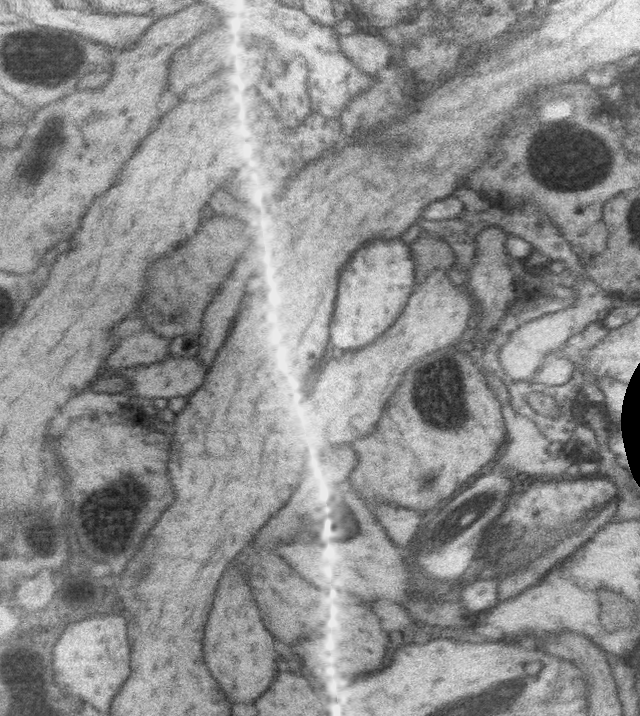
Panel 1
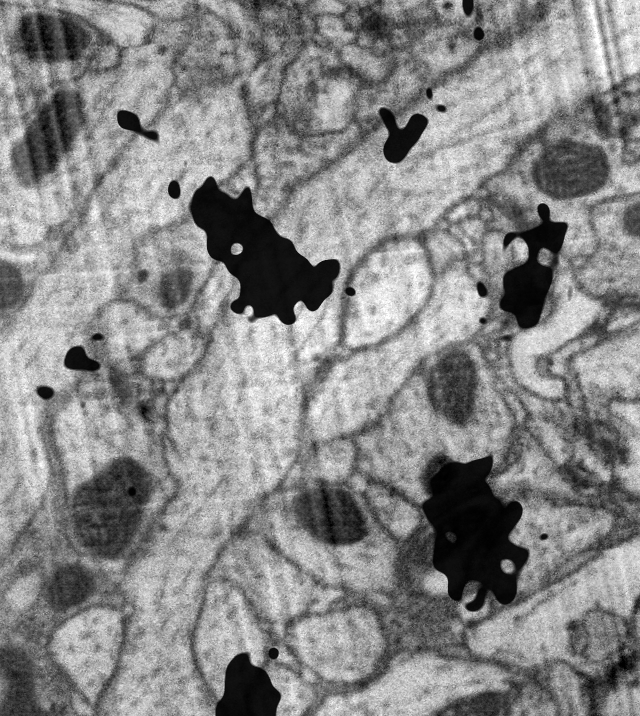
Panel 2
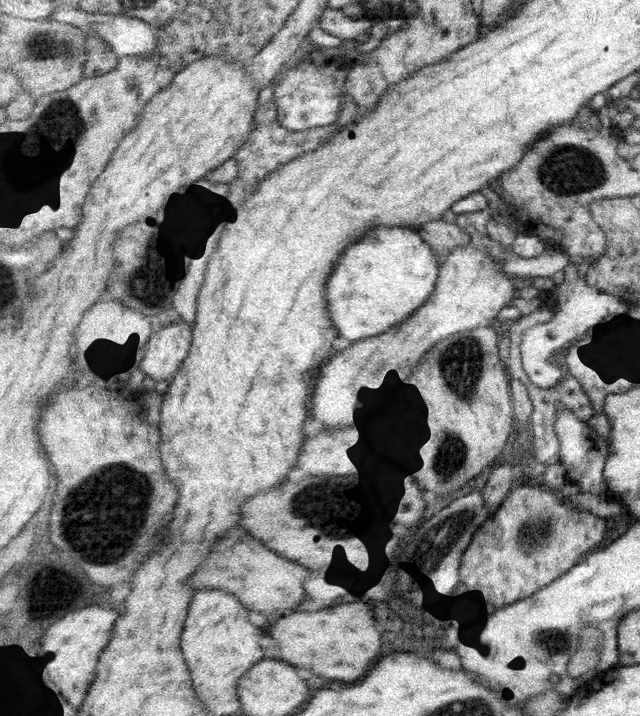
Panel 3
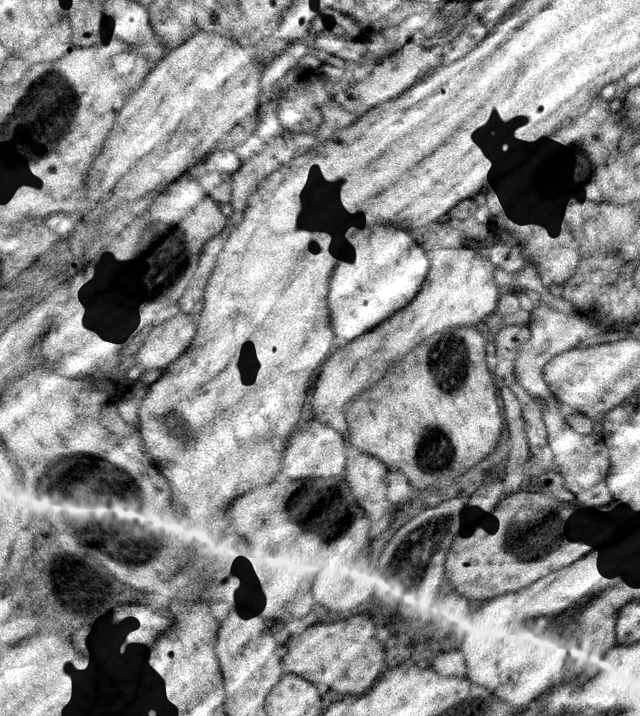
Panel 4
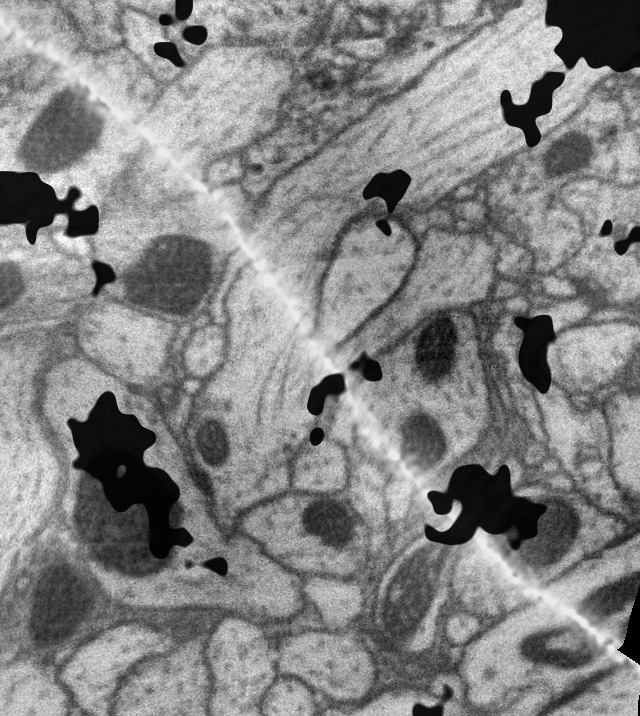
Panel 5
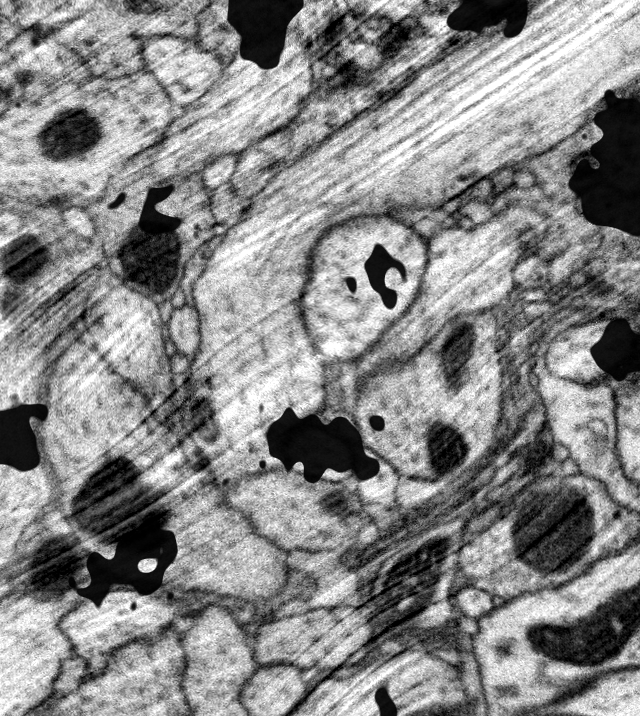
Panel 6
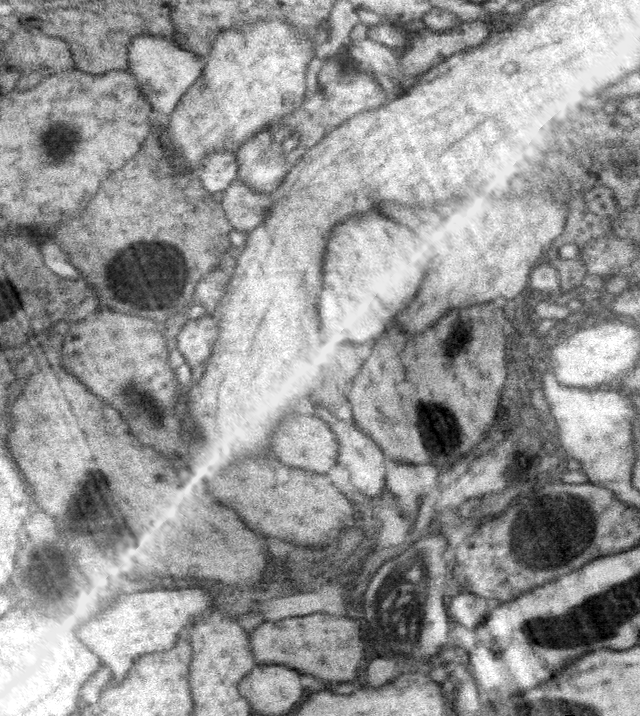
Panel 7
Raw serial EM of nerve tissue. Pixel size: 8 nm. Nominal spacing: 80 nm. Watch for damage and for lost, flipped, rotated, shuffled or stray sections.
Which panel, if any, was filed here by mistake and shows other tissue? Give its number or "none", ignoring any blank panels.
none

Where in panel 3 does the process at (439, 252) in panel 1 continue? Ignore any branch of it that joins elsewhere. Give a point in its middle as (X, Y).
(444, 236)

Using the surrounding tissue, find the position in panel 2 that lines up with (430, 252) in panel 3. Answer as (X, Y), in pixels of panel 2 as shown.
(427, 258)

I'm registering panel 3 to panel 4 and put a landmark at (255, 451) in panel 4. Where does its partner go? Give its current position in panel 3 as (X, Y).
(262, 448)

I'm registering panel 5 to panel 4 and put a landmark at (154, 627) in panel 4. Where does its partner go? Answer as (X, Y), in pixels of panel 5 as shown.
(133, 646)

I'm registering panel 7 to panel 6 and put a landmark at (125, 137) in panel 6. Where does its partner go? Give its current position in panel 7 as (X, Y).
(111, 143)

